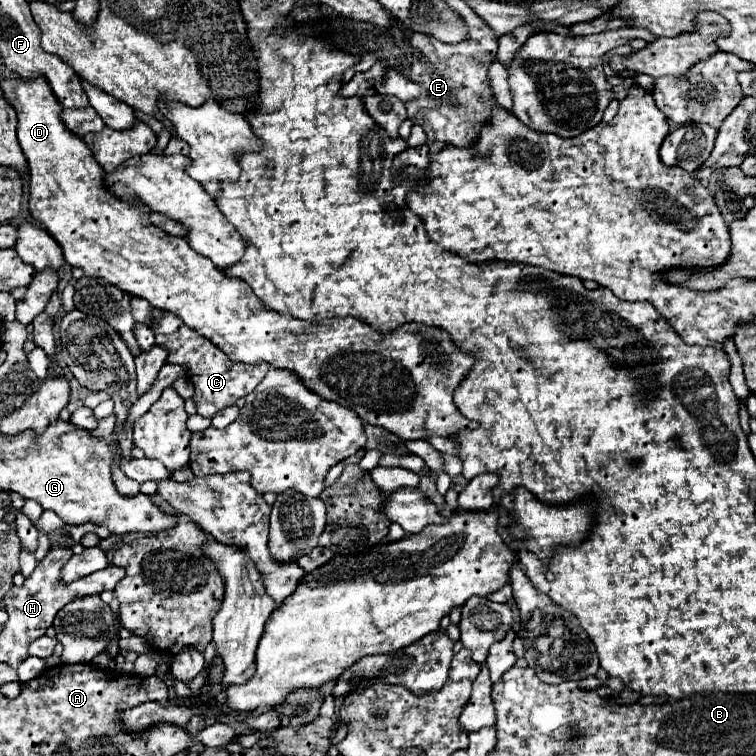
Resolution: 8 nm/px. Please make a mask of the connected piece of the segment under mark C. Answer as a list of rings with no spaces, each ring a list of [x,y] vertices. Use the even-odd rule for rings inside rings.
[[[153,309],[157,323],[151,327],[155,333],[155,343],[165,345],[169,349],[169,363],[179,363],[185,365],[187,369],[187,377],[191,379],[191,383],[195,385],[195,397],[193,401],[197,403],[197,413],[203,417],[213,417],[215,413],[219,413],[221,409],[235,405],[235,401],[239,397],[249,395],[267,375],[269,365],[241,365],[241,363],[233,363],[229,357],[225,357],[225,353],[221,349],[217,349],[209,339],[205,339],[203,335],[199,335],[197,331],[185,327],[181,323],[179,317]]]

